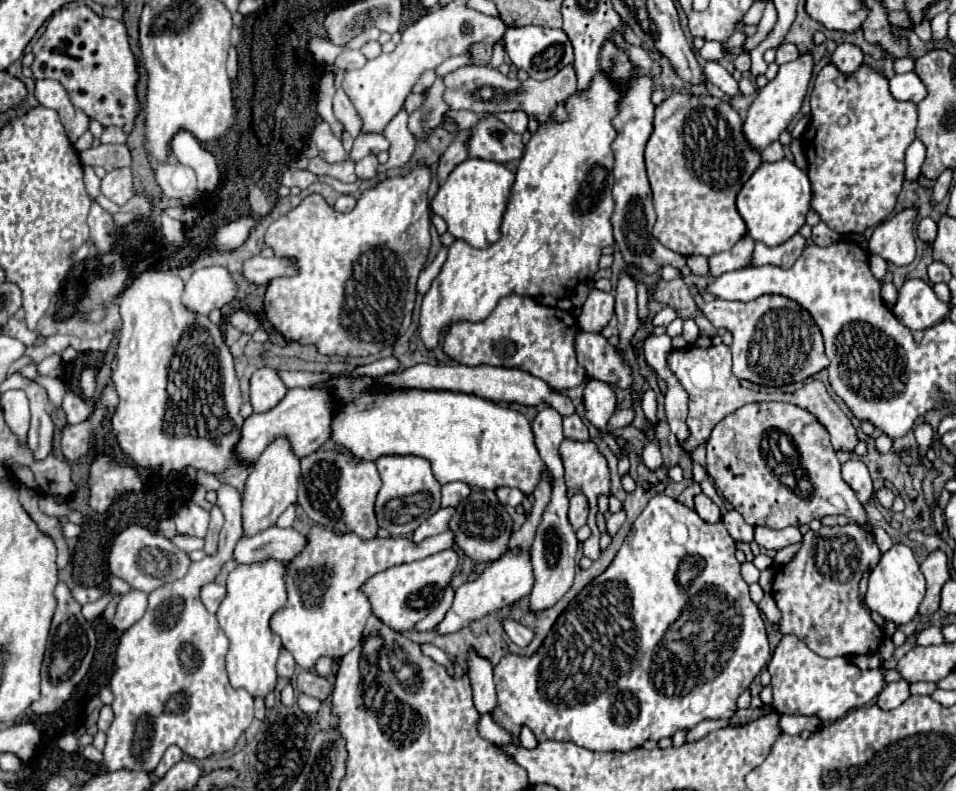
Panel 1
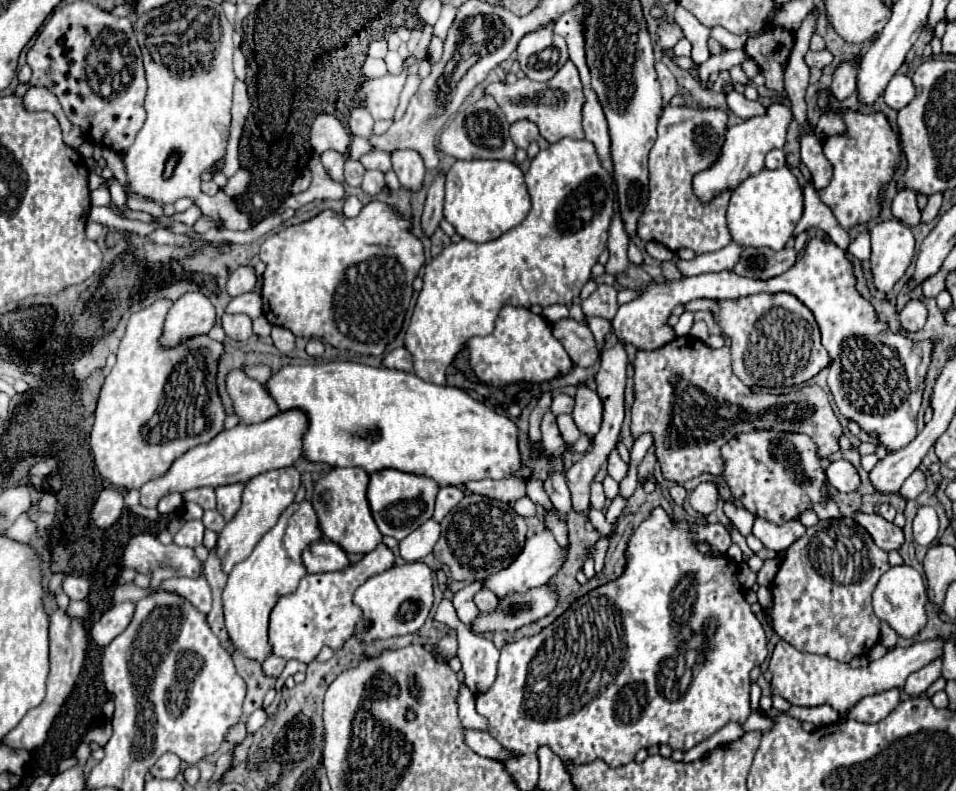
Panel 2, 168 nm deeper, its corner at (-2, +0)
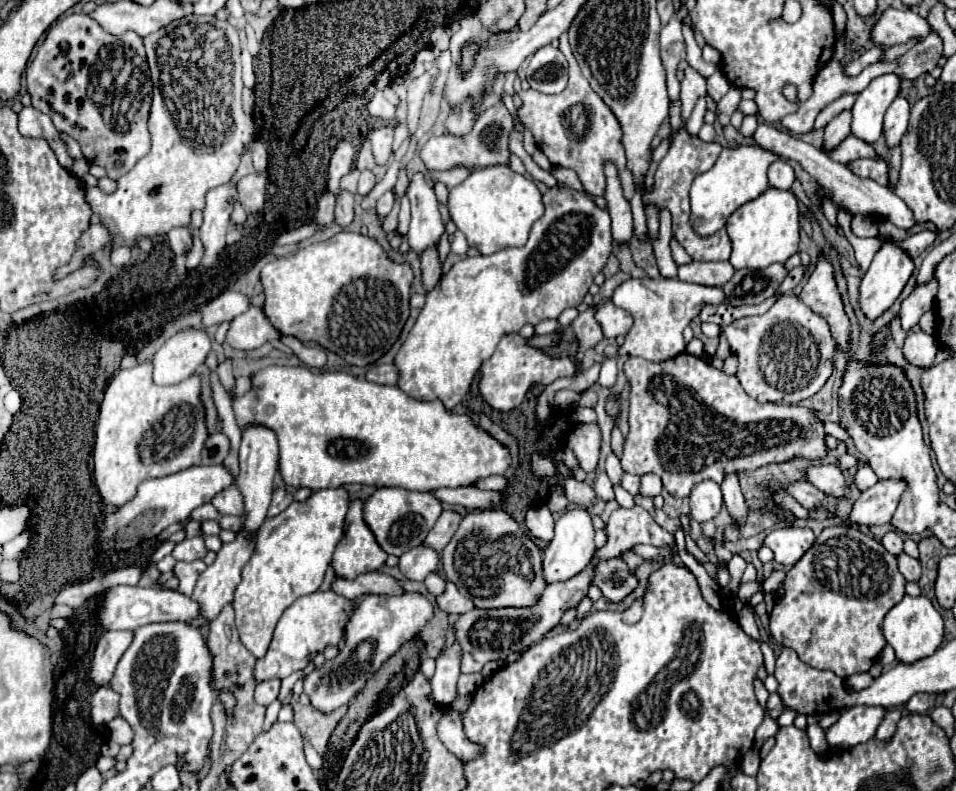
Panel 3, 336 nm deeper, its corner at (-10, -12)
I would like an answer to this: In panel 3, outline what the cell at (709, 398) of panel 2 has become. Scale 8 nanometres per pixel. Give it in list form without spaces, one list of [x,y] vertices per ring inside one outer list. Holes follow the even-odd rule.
[[[691,353],[663,363],[629,357],[625,375],[631,383],[631,429],[623,445],[621,467],[635,475],[659,475],[673,497],[689,497],[691,489],[707,479],[721,483],[731,473],[789,459],[819,461],[827,455],[827,433],[813,409],[759,403],[745,393],[737,375],[727,375]]]

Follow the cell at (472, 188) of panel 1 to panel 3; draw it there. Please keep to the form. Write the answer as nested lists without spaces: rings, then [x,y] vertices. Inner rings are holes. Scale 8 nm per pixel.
[[[499,165],[473,171],[463,183],[453,187],[449,191],[449,213],[471,247],[477,247],[483,255],[493,255],[527,241],[533,223],[543,217],[543,203],[531,179],[511,171],[507,165]]]

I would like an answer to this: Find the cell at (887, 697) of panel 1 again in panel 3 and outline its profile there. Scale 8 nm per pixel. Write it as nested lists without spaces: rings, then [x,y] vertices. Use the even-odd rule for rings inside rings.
[[[851,707],[841,713],[839,721],[825,731],[831,749],[853,747],[875,737],[877,727],[883,723],[887,709],[883,707]]]

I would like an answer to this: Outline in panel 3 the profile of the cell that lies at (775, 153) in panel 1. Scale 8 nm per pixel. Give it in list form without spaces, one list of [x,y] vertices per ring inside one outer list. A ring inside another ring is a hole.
[[[779,159],[779,163],[773,163],[771,165],[771,171],[769,171],[769,185],[771,187],[791,189],[793,181],[795,181],[793,167],[785,159]]]

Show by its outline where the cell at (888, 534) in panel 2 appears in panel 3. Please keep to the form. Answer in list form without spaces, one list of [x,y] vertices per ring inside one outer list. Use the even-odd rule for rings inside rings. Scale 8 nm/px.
[[[899,553],[897,555],[897,565],[899,565],[899,571],[903,573],[903,577],[907,581],[919,581],[919,577],[921,577],[921,565],[919,565],[917,559],[913,559],[907,553]]]

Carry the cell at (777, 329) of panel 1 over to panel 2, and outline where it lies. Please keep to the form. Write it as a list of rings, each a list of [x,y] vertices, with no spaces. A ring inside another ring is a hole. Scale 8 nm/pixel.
[[[759,293],[759,295],[747,295],[743,299],[731,299],[731,301],[721,301],[719,303],[721,309],[719,309],[719,327],[721,327],[721,333],[723,337],[729,337],[733,343],[731,343],[731,355],[733,355],[733,373],[747,385],[747,387],[789,387],[789,385],[797,385],[797,383],[805,383],[809,381],[811,377],[815,377],[821,369],[825,369],[831,361],[829,361],[829,355],[825,351],[825,347],[821,345],[821,337],[819,337],[819,327],[817,327],[817,321],[813,317],[813,313],[791,293]]]

